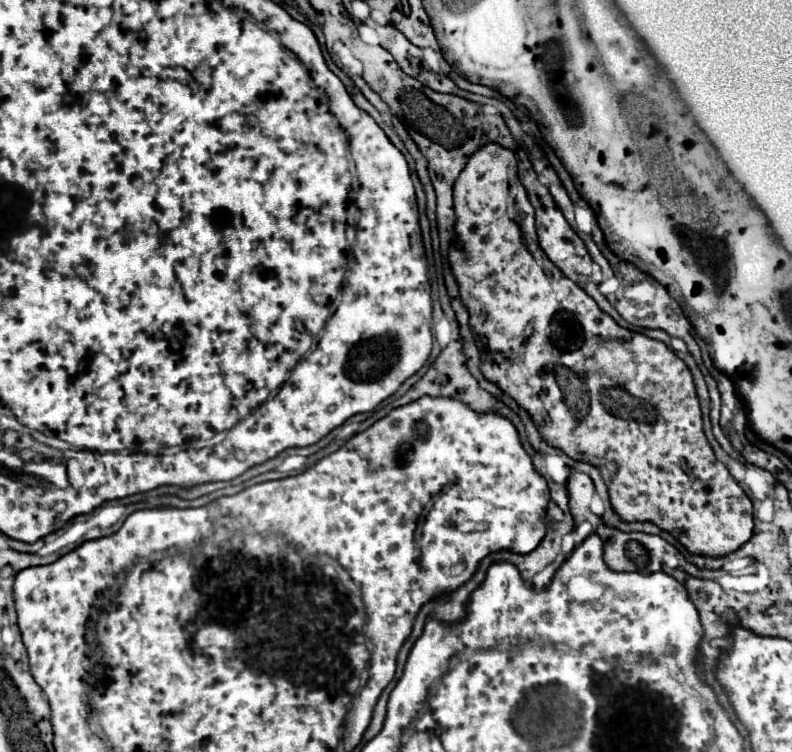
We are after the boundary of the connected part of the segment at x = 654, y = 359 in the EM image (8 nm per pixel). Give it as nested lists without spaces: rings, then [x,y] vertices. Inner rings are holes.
[[[489,143],[471,155],[467,167],[453,186],[457,243],[451,247],[449,263],[459,283],[461,299],[471,315],[471,327],[477,335],[483,359],[483,375],[489,381],[495,381],[507,395],[517,399],[525,411],[531,413],[549,445],[565,451],[577,461],[599,467],[609,495],[613,495],[611,505],[621,519],[651,521],[663,531],[681,533],[679,543],[695,555],[723,557],[739,549],[753,535],[753,505],[727,467],[715,465],[717,459],[703,433],[701,407],[687,365],[665,343],[619,327],[553,263],[545,261],[543,269],[533,259],[523,245],[519,223],[507,217],[509,173],[517,173],[515,153]],[[487,321],[491,323],[491,335],[485,333]],[[609,339],[621,341],[633,353],[637,371],[633,371],[631,377],[605,377],[605,371],[597,371],[593,353],[601,341]]]

